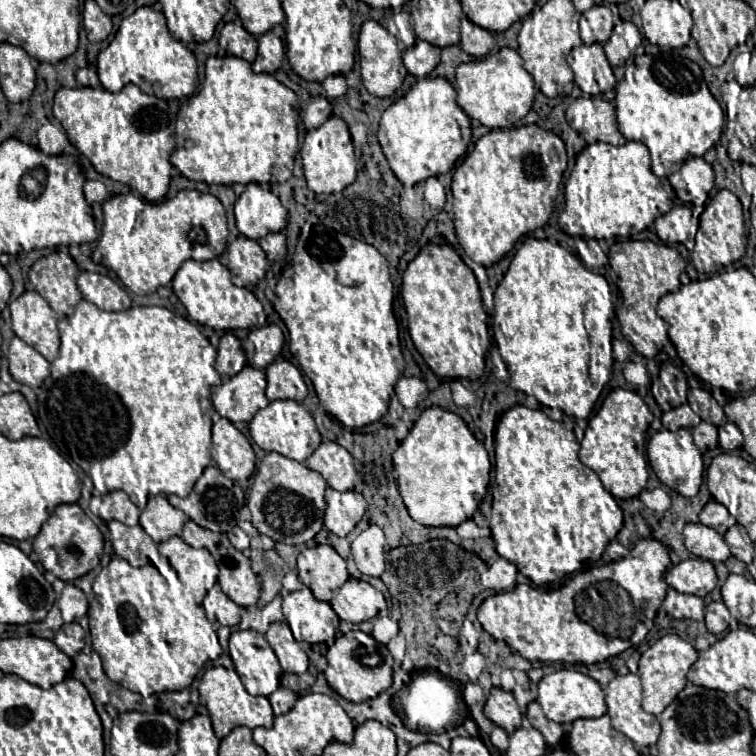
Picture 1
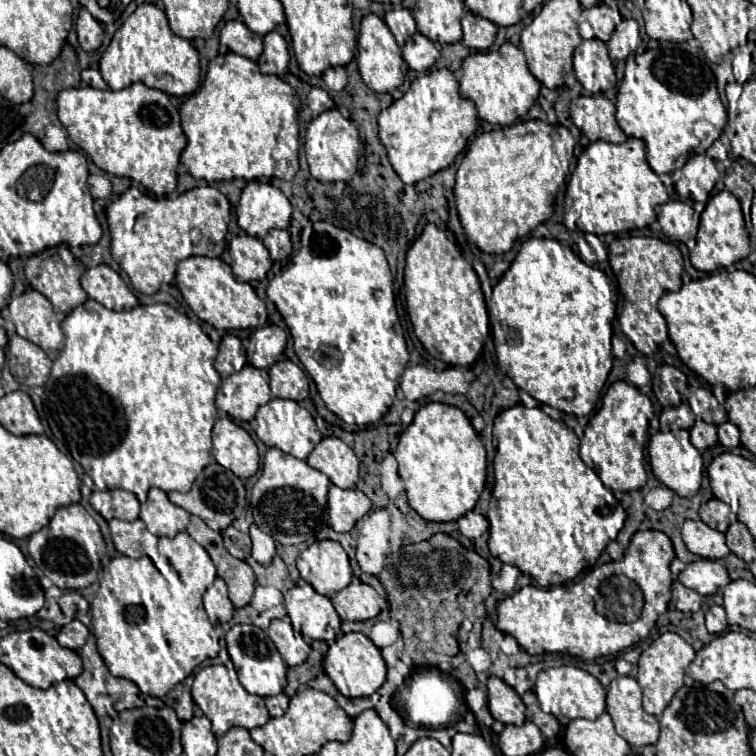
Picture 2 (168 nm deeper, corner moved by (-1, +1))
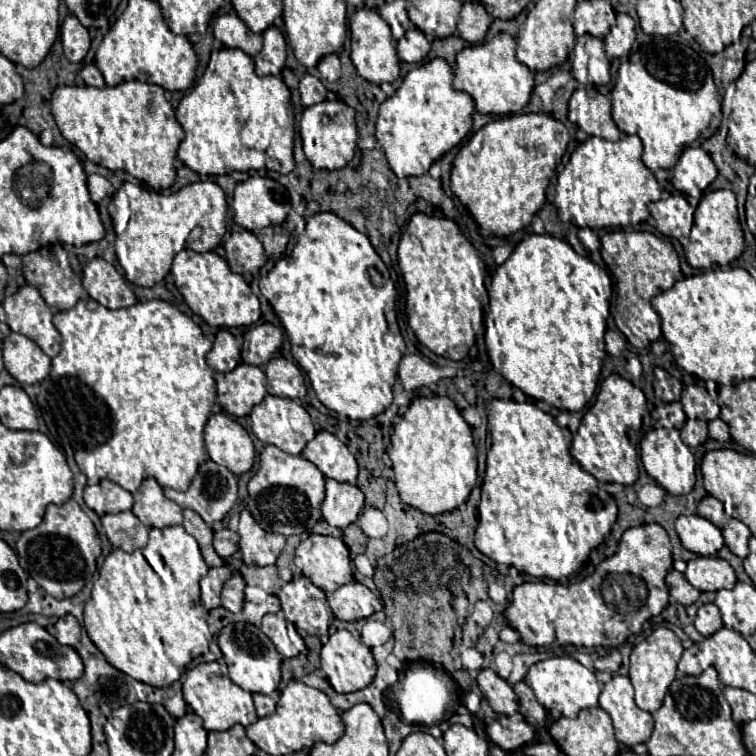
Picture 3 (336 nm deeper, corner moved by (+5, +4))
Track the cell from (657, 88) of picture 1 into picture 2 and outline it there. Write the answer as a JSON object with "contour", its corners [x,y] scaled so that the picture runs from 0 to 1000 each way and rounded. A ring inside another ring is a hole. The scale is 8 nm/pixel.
{"contour":[[[897,62],[852,67],[827,81],[825,104],[815,126],[815,160],[828,179],[854,189],[865,229],[892,229],[915,205],[931,202],[955,176],[962,151],[939,89]]]}

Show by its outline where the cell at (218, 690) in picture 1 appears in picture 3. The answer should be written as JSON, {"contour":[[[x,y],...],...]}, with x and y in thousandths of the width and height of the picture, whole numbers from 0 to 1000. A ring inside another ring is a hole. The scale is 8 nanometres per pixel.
{"contour":[[[267,876],[249,886],[246,899],[241,905],[241,918],[246,931],[270,952],[272,966],[302,966],[310,958],[331,960],[341,952],[333,918],[312,907],[304,899],[300,881],[288,876]]]}

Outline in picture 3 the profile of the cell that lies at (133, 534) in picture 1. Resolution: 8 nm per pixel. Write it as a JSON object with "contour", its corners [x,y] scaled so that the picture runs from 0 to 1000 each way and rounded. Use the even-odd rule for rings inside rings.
{"contour":[[[172,675],[159,680],[138,680],[135,696],[151,725],[177,730],[190,725],[196,717],[196,698]]]}

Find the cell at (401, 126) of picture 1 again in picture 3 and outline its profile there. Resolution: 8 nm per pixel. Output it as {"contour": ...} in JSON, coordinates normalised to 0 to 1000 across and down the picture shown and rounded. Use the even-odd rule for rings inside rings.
{"contour":[[[574,77],[542,93],[521,127],[503,138],[497,183],[526,235],[558,233],[593,198],[606,193],[624,169],[627,132],[598,116],[598,90],[587,77]]]}

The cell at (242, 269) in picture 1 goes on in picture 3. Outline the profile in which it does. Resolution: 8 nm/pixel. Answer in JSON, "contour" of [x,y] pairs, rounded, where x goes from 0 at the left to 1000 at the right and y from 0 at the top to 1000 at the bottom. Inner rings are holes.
{"contour":[[[328,304],[307,307],[296,320],[299,344],[312,362],[339,362],[352,349],[347,320]]]}

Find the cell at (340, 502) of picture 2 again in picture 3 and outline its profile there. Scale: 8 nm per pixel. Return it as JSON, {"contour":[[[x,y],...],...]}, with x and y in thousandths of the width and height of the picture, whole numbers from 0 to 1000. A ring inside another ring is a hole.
{"contour":[[[431,635],[431,659],[426,667],[426,683],[437,696],[458,698],[474,685],[479,669],[481,653],[474,643],[447,635]]]}

